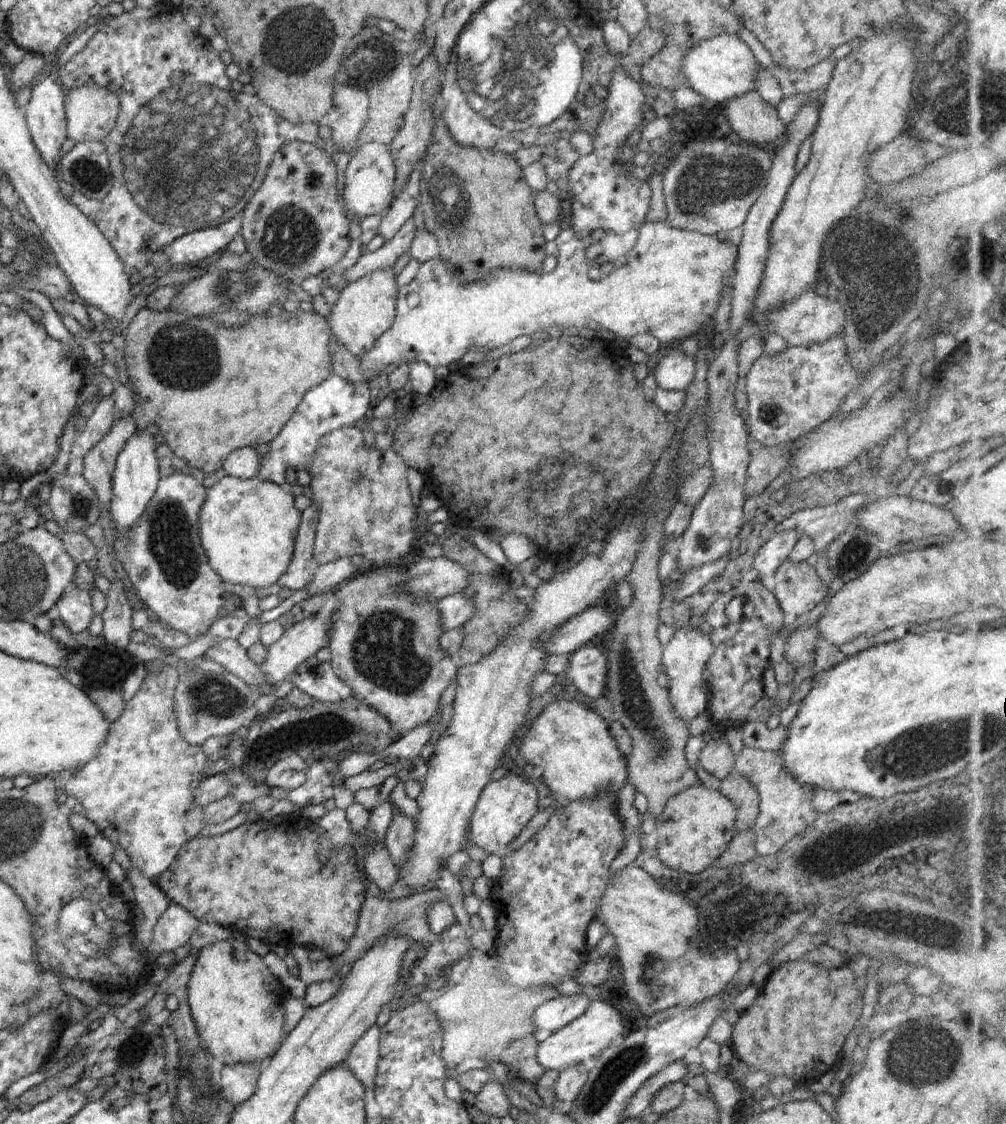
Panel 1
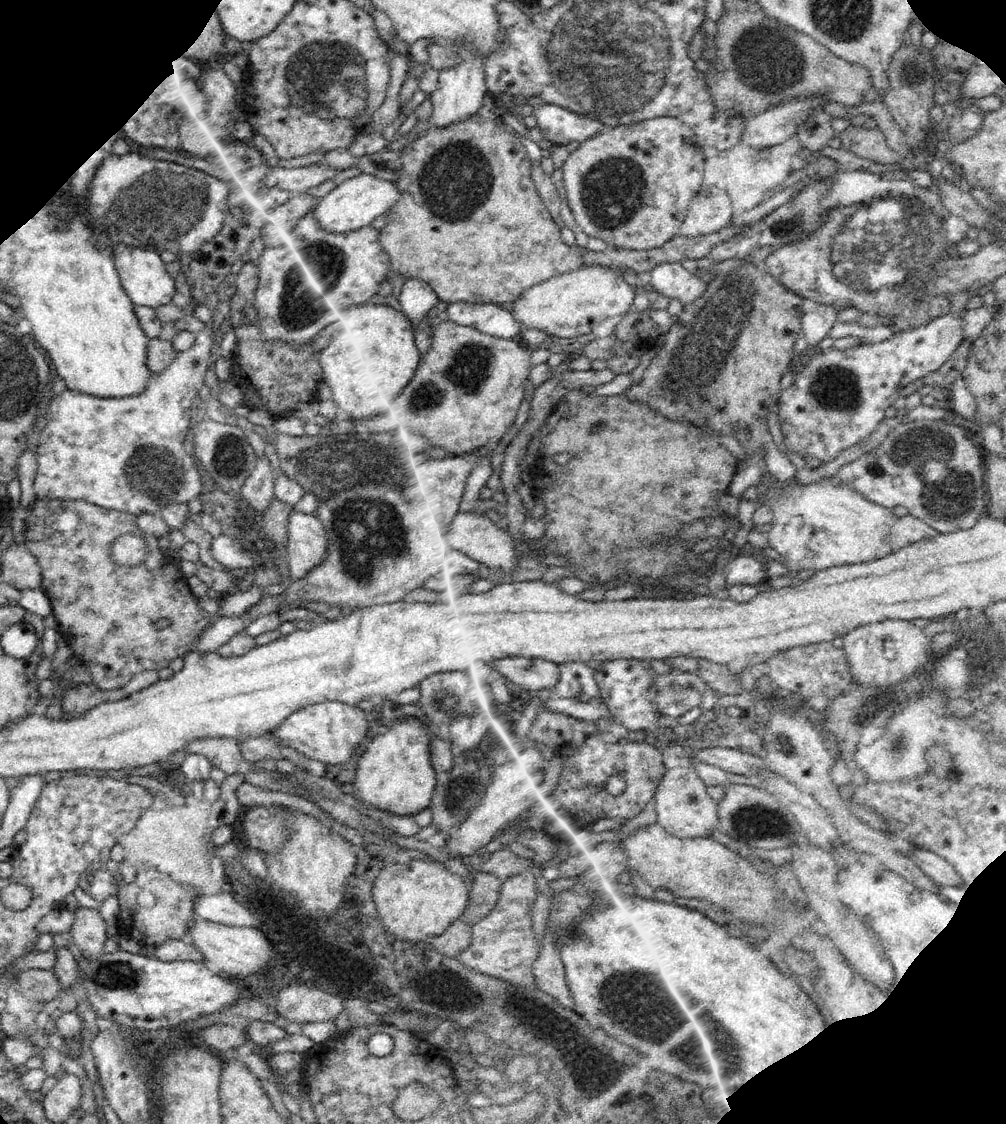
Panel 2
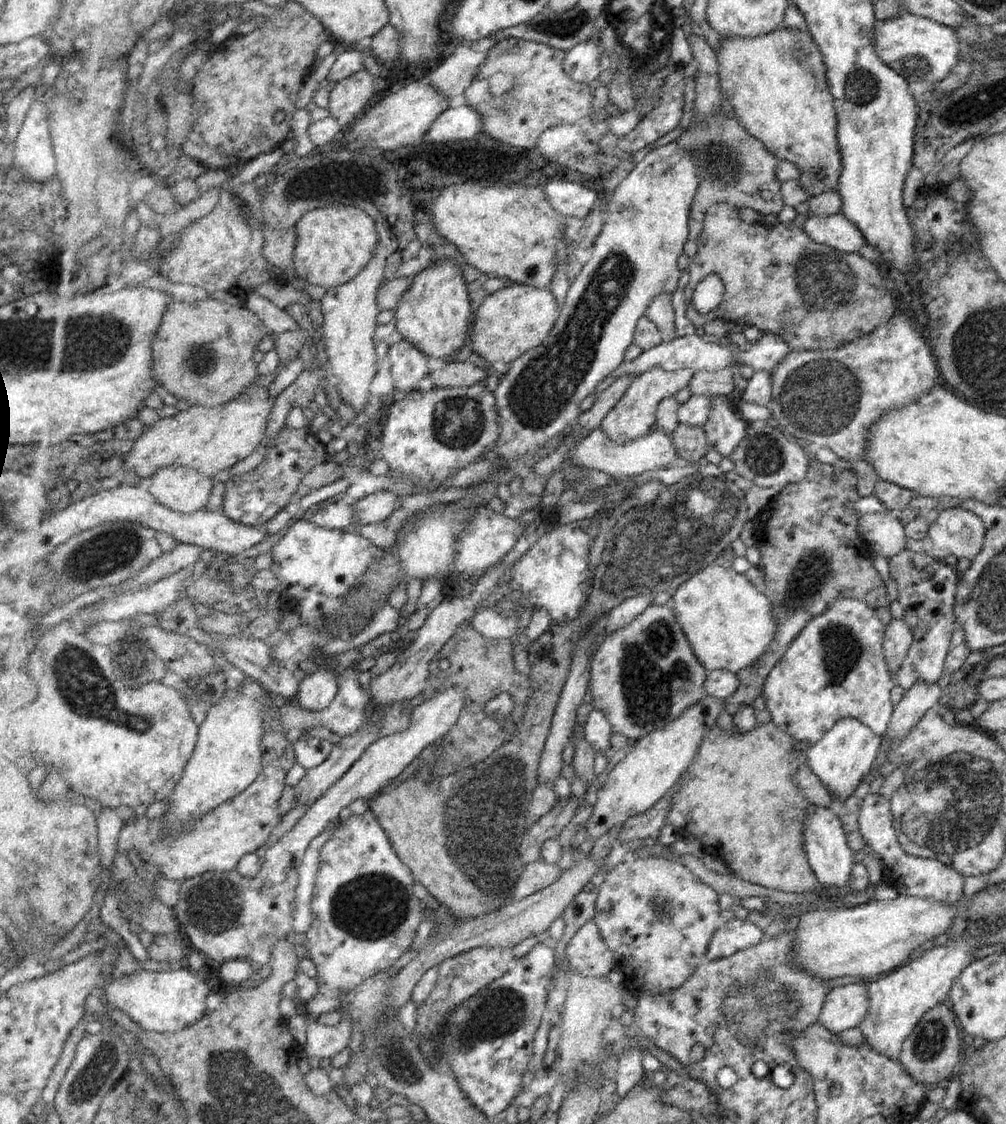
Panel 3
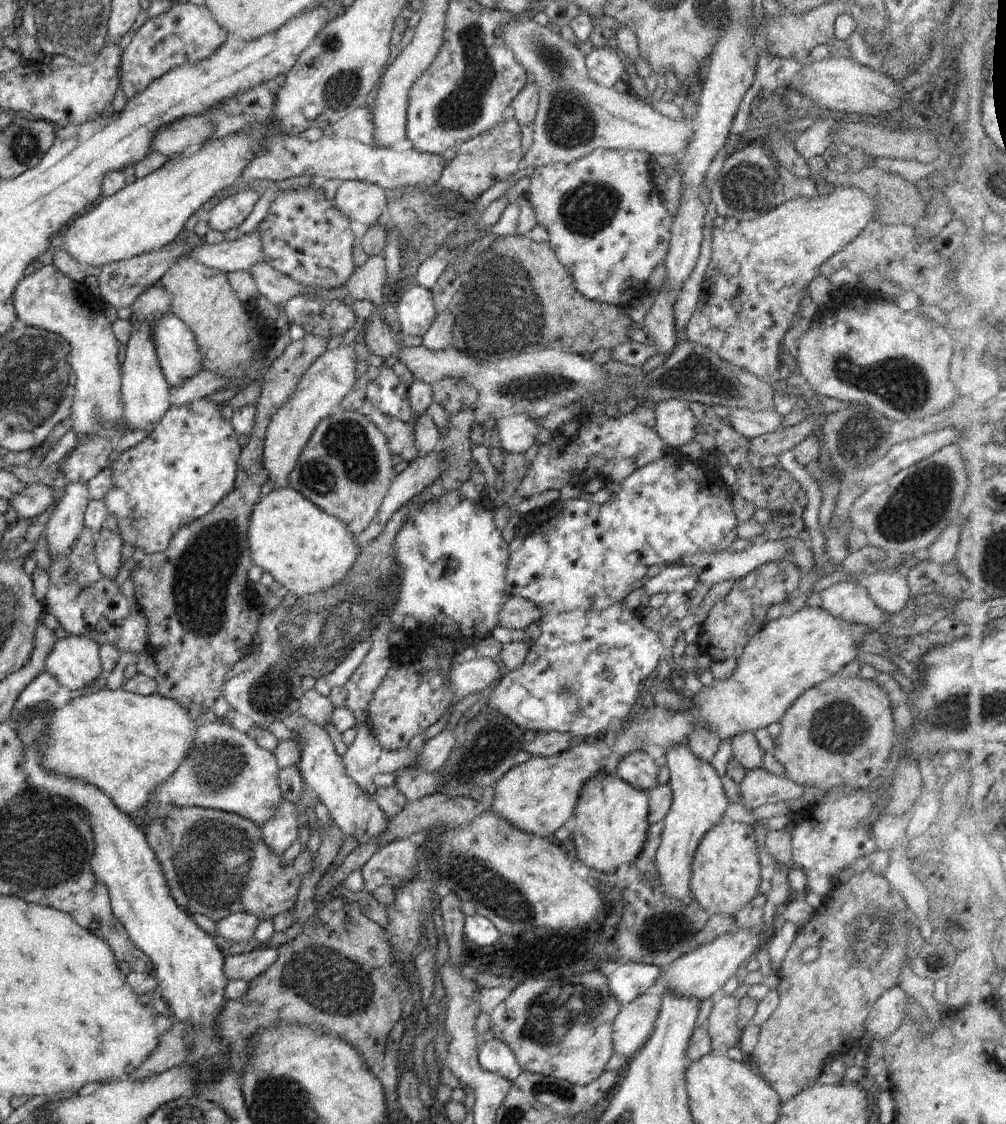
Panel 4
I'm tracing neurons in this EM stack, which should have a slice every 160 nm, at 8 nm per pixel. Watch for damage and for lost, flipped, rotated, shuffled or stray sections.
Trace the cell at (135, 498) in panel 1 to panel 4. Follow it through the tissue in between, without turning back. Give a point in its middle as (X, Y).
(146, 398)

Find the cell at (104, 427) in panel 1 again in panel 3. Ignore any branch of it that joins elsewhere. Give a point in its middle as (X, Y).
(926, 585)

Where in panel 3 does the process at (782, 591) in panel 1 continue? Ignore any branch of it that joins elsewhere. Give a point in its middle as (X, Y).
(182, 489)

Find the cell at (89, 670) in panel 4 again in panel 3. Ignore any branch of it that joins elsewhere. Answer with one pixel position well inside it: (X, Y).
(954, 529)

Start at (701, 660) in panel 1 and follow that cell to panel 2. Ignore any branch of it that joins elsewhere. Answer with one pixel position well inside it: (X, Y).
(512, 792)

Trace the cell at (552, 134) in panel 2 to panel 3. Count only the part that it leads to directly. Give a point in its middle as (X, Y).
(730, 935)

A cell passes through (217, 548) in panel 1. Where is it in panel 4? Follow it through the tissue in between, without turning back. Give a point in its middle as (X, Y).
(306, 551)

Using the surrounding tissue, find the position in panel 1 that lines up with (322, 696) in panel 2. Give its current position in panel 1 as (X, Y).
(484, 786)

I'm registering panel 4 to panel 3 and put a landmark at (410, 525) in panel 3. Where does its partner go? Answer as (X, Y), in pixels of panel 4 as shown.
(600, 586)

